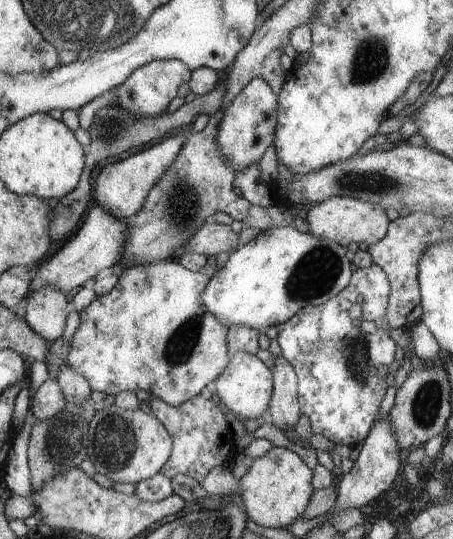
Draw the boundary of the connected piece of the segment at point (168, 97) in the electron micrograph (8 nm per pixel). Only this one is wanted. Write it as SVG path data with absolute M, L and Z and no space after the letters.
M155 60L135 69L127 80L115 87L117 98L113 104L138 117L155 117L162 114L177 97L177 87L189 81L189 66L179 60Z

